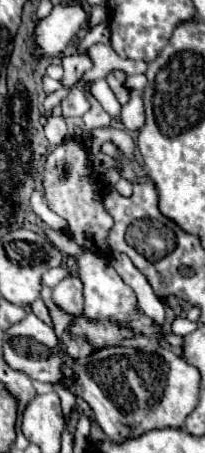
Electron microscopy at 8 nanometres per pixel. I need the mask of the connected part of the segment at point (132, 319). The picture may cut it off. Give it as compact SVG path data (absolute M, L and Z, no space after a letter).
M47 231L47 237L51 239L54 247L57 247L61 253L75 257L77 265L79 265L79 279L83 281L83 301L85 301L85 309L83 315L91 321L109 321L113 325L123 325L127 329L135 329L135 333L151 337L151 339L165 339L171 347L181 347L183 345L183 337L175 335L175 333L167 333L161 327L157 327L153 323L153 319L149 319L147 315L143 315L143 311L137 307L137 297L135 291L121 281L121 277L117 275L117 271L113 269L109 257L95 257L93 253L83 253L83 249L79 249L79 245L75 245L75 241L71 241L71 237L67 237L65 231Z

